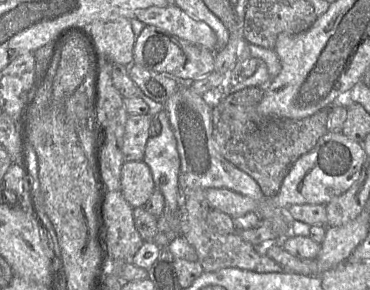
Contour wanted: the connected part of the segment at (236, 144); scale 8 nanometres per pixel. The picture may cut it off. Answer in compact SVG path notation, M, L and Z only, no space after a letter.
M251 86L233 93L216 94L216 98L209 99L212 102L212 134L223 157L253 178L266 197L273 197L279 192L283 179L295 161L311 151L327 132L330 107L325 107L302 119L264 117L257 112L257 105L263 93L264 86Z

